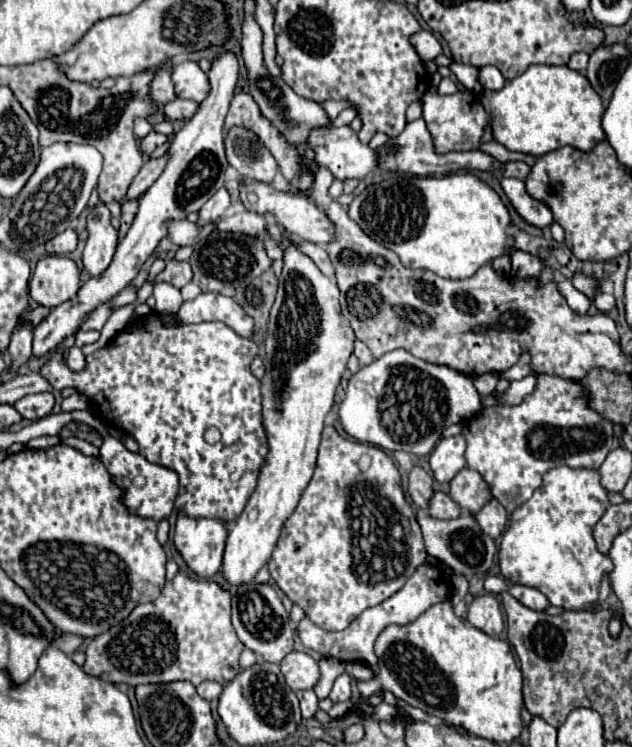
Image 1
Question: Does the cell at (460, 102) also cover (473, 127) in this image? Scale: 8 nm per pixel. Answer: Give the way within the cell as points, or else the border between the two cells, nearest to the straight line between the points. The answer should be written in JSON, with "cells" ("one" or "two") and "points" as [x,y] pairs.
{"cells":"one","points":[[458,116]]}

